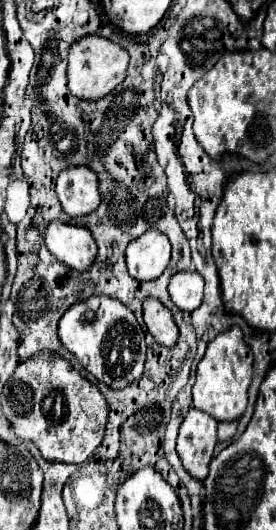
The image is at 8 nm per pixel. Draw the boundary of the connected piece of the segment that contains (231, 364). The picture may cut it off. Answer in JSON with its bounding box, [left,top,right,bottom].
[192,327,252,421]

